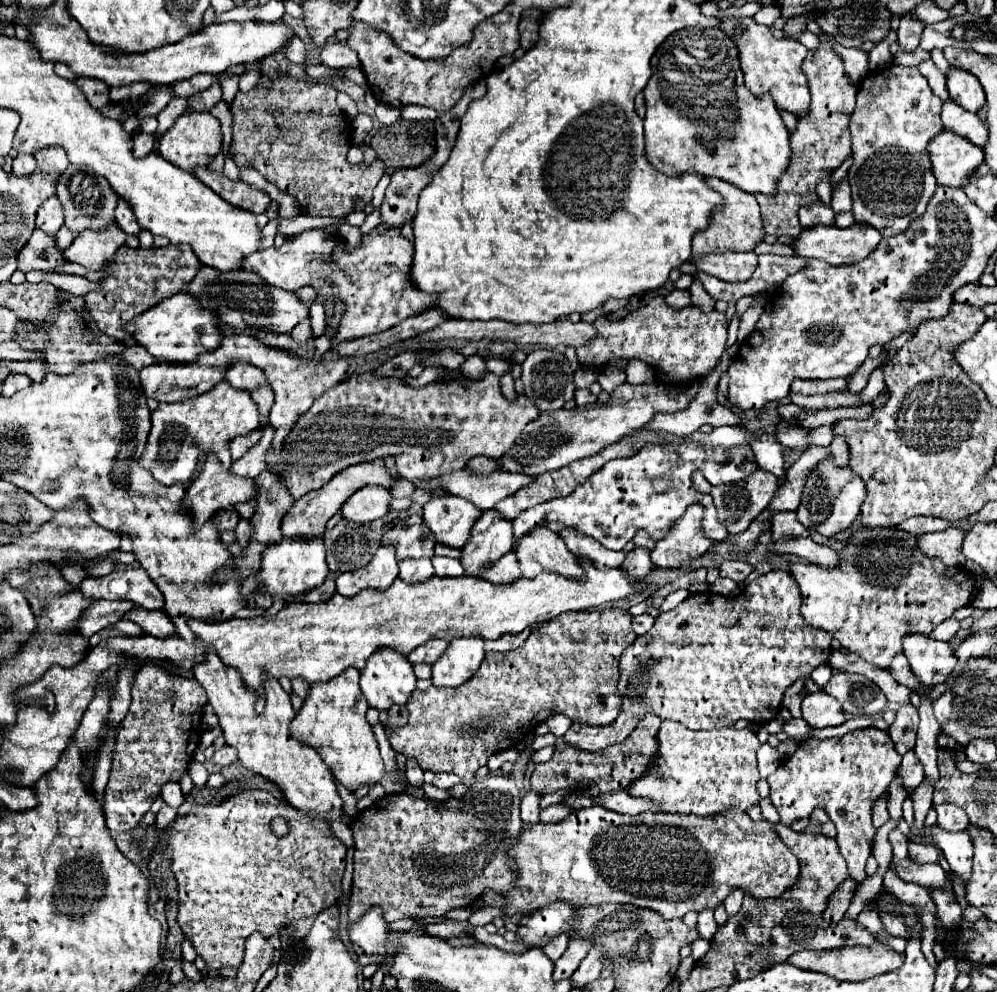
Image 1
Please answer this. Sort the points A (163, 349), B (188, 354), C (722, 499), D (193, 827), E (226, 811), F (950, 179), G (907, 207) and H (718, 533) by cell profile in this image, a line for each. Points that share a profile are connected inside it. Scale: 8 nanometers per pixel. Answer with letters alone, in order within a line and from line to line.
A B
C
D E
F
G
H

